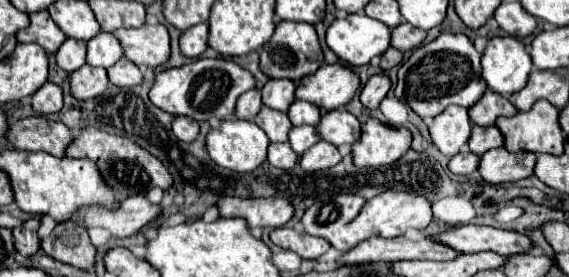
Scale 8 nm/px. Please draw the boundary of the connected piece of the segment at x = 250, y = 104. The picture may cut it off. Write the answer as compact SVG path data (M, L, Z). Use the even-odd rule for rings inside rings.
M248 90L244 92L238 102L236 102L236 116L242 120L254 120L254 116L260 112L262 100L260 100L260 90Z

